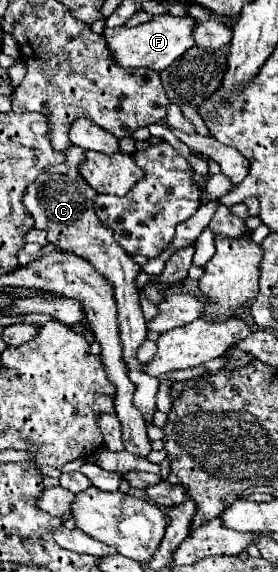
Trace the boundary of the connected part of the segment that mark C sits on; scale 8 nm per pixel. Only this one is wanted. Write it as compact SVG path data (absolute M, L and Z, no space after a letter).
M68 147L66 151L66 163L60 163L58 167L52 167L50 171L44 171L28 189L22 199L24 207L30 211L30 215L36 221L38 229L44 229L48 233L48 241L60 247L62 251L70 251L78 257L84 257L102 273L112 285L114 285L114 297L118 303L118 323L120 323L120 339L124 345L124 359L126 365L130 365L130 379L136 383L134 403L138 403L138 409L146 415L146 421L152 421L152 413L156 411L156 391L158 391L158 379L146 375L142 371L142 363L136 359L138 347L146 341L146 321L142 317L140 301L138 301L138 289L136 289L136 275L140 273L140 265L136 265L118 243L114 243L114 235L110 233L110 227L104 223L98 223L98 217L94 215L94 195L98 195L82 177L78 177L78 163L82 163L84 153L80 147Z

